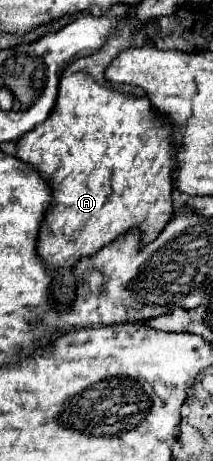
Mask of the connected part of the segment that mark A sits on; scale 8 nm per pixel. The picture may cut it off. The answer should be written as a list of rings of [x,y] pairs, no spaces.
[[[74,64],[64,70],[50,118],[18,140],[16,154],[16,158],[34,164],[52,186],[54,200],[38,236],[38,254],[50,270],[56,272],[58,290],[54,290],[54,298],[58,298],[58,302],[70,302],[70,286],[74,280],[66,274],[80,256],[96,254],[104,244],[134,226],[144,232],[144,242],[150,242],[172,218],[174,172],[178,168],[176,156],[180,152],[180,146],[174,144],[172,138],[174,130],[172,122],[166,122],[166,116],[152,106],[146,94],[138,96],[106,88],[86,70],[76,70]]]

